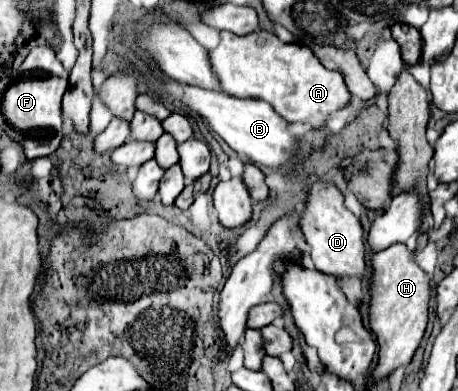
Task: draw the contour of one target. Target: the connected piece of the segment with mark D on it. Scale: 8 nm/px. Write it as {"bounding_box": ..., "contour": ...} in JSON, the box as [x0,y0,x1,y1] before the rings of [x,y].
{"bounding_box":[301,176,365,278],"contour":[[[317,176],[309,178],[309,208],[305,208],[305,216],[301,216],[301,232],[311,246],[311,258],[315,268],[323,274],[331,274],[335,278],[365,278],[365,242],[363,242],[363,226],[355,214],[351,214],[343,204],[343,194],[335,184],[325,184]]]}

